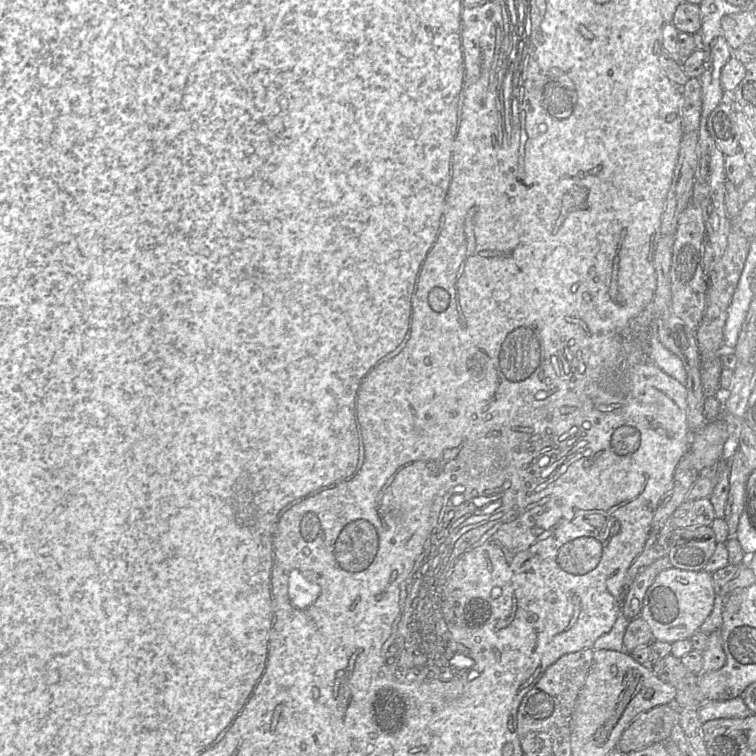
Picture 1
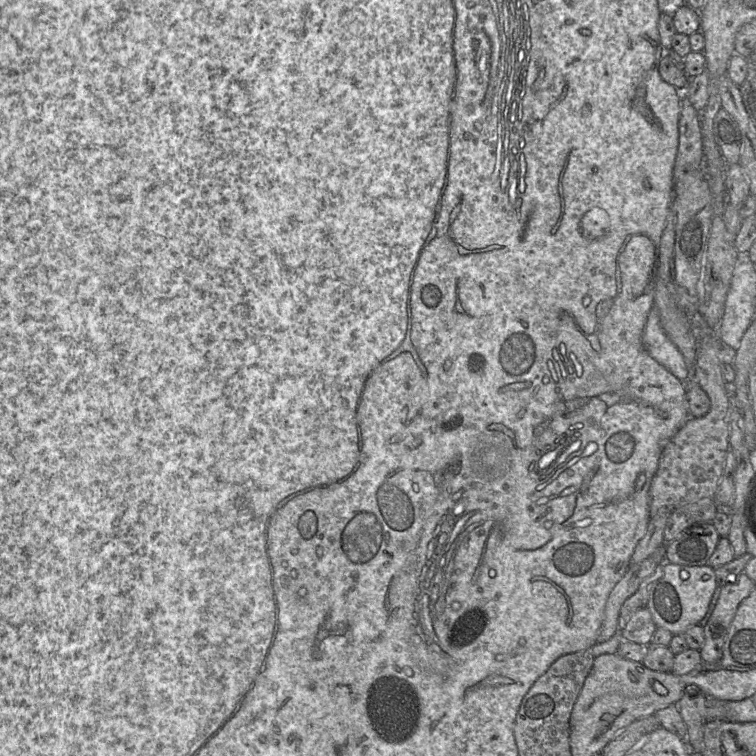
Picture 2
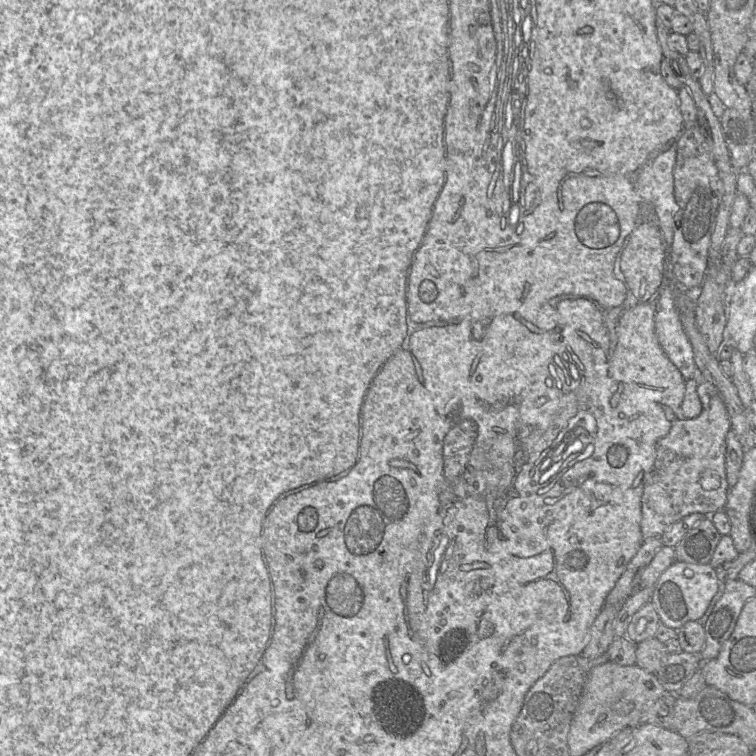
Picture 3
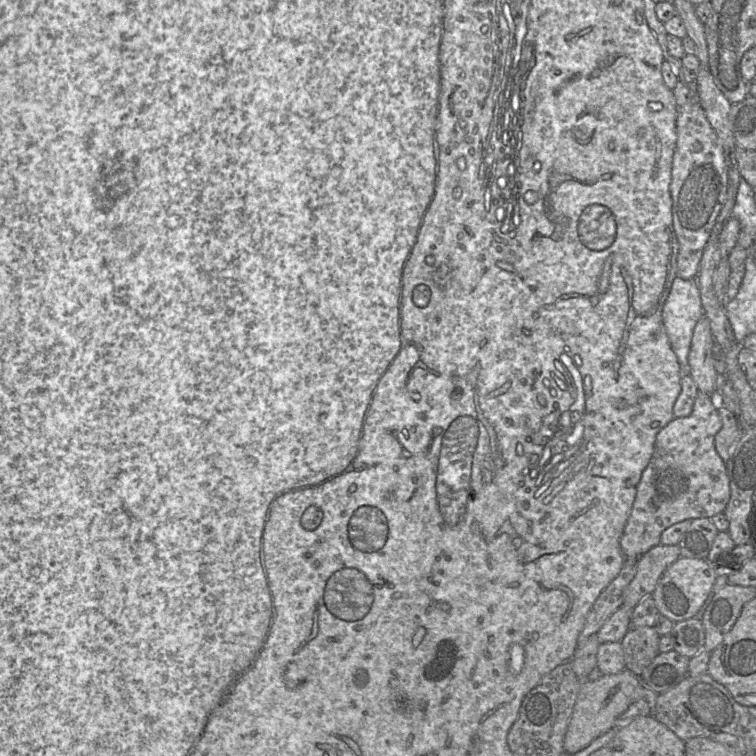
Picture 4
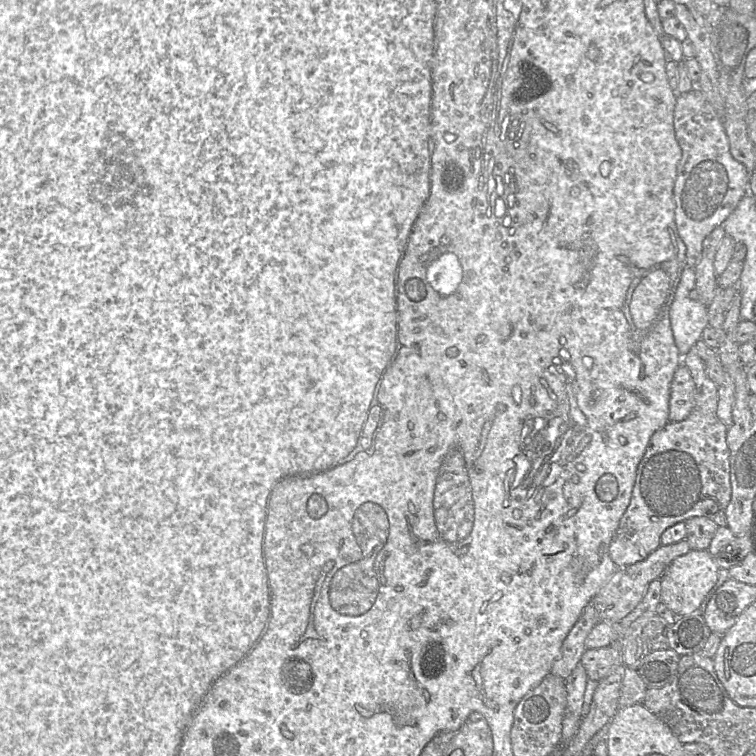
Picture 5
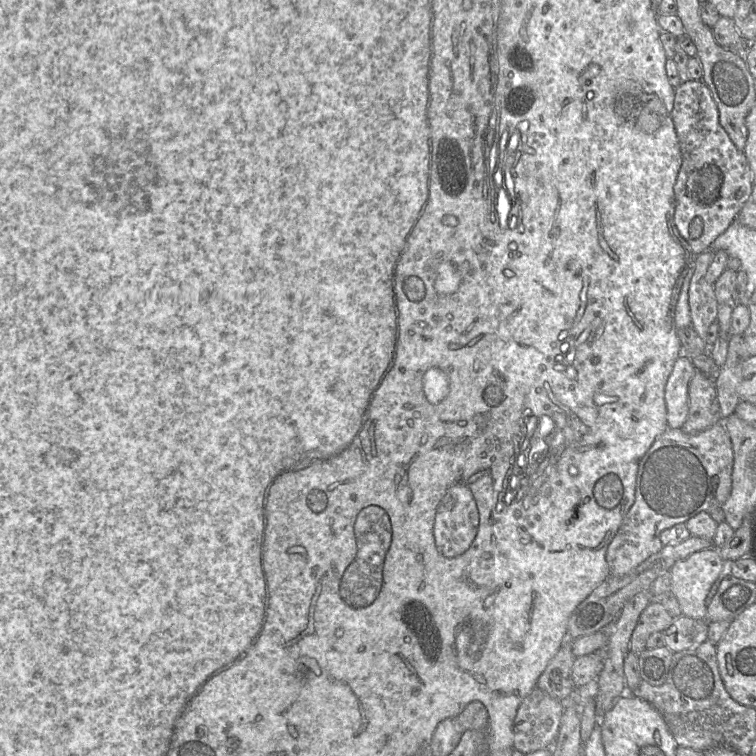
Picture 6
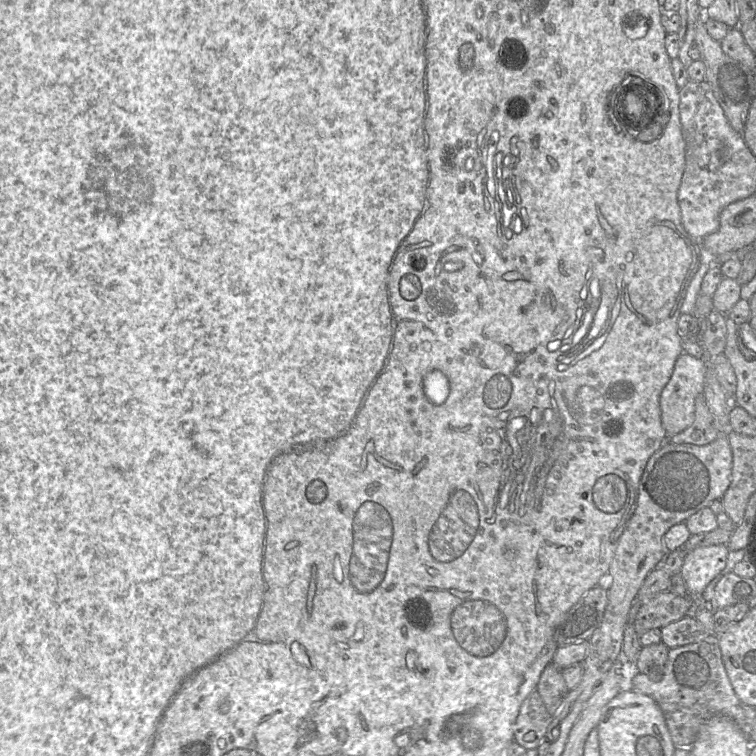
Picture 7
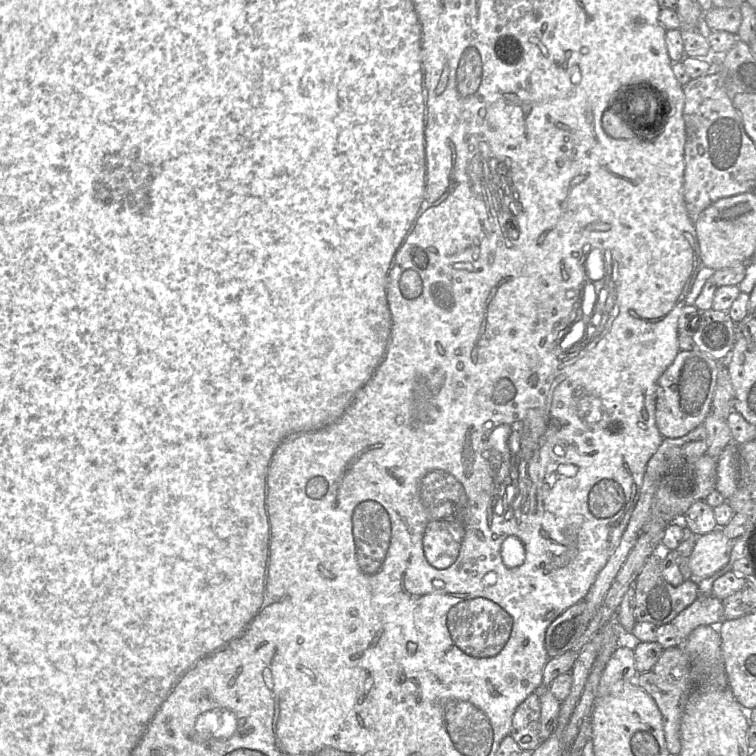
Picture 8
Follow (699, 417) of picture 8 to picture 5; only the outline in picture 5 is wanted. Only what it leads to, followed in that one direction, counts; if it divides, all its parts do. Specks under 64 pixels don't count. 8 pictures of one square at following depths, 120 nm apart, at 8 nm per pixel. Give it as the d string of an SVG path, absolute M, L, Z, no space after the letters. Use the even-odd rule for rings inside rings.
M681 363L670 387L669 421L685 420L695 408L695 383L688 368Z

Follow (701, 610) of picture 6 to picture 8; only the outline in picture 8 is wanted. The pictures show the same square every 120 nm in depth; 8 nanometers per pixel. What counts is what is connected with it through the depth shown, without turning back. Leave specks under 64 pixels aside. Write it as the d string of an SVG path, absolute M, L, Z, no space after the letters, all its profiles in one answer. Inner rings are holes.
M721 529L697 537L694 549L689 556L692 579L701 581L709 578L725 567L731 556L734 539L727 537Z

